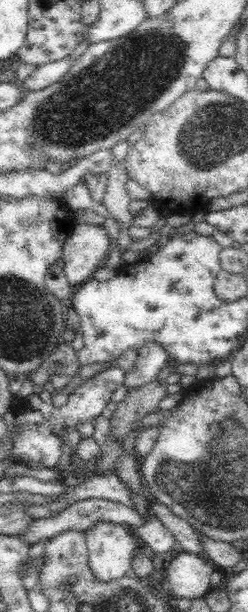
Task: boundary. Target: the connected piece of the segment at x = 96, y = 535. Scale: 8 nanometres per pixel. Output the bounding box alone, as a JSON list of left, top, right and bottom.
[85,519,139,582]

